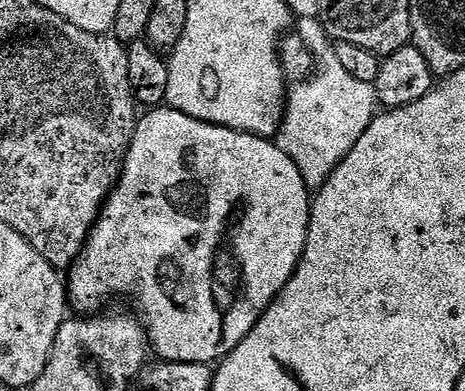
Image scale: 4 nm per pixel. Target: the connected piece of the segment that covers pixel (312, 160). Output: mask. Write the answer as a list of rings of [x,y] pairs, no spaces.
[[[303,17],[297,25],[296,33],[314,54],[316,68],[309,78],[297,82],[289,90],[276,144],[296,163],[296,167],[300,167],[300,175],[304,175],[304,183],[309,189],[317,191],[332,171],[336,171],[348,151],[356,147],[356,139],[368,131],[379,103],[373,84],[349,73],[345,63],[334,54],[335,46],[318,17]]]

